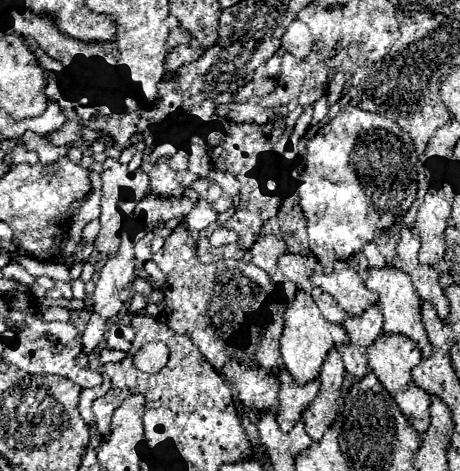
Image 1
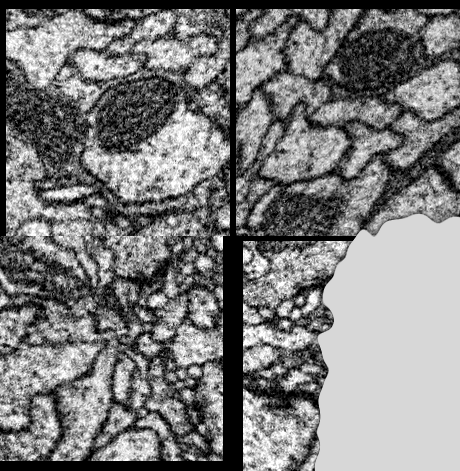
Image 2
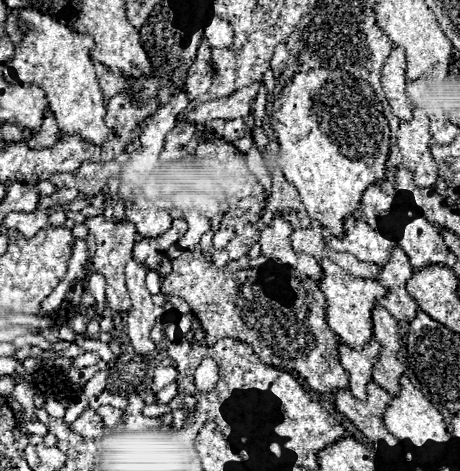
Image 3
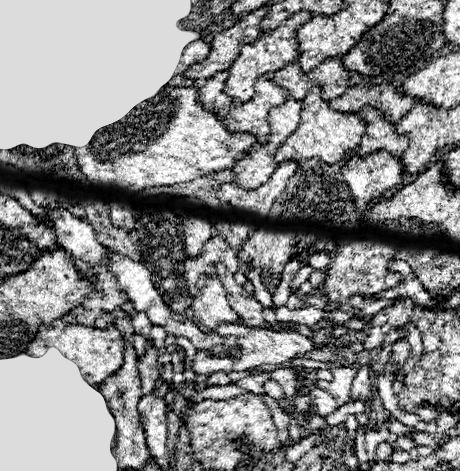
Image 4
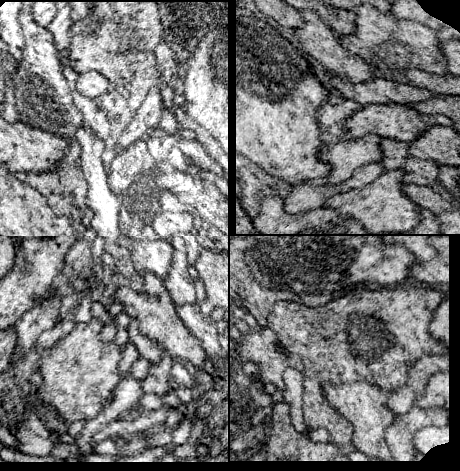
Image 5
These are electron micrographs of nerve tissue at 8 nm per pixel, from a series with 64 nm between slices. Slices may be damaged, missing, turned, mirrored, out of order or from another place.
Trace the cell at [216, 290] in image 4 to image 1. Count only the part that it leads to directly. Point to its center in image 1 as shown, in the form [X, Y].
[163, 182]

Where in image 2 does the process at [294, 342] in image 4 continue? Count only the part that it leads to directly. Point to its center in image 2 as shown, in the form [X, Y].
[192, 347]

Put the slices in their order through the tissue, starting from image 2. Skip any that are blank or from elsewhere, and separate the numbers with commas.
2, 1, 3, 5, 4

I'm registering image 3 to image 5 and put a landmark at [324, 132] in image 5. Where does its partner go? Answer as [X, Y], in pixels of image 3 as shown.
[367, 208]

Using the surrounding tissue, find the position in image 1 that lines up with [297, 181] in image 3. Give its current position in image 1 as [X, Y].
[313, 212]

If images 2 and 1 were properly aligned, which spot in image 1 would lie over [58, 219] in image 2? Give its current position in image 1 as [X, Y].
[305, 65]

